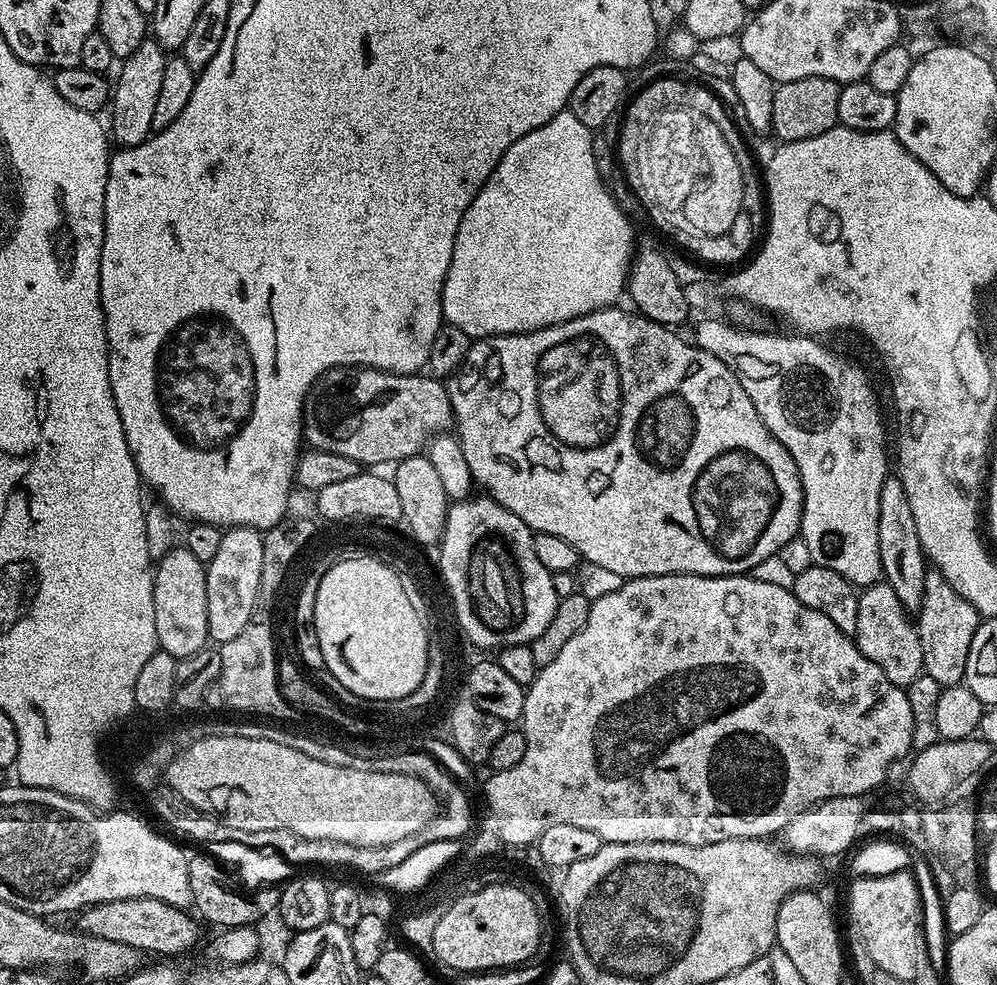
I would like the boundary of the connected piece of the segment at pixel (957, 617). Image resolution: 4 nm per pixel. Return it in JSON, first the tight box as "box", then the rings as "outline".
{"box":[915,567,981,689],"outline":[[[929,567],[926,574],[926,586],[922,594],[922,606],[915,617],[916,632],[922,642],[923,675],[934,678],[941,689],[952,687],[963,681],[966,674],[966,658],[970,658],[970,642],[974,642],[974,634],[981,622],[981,614],[973,604],[934,567]]]}

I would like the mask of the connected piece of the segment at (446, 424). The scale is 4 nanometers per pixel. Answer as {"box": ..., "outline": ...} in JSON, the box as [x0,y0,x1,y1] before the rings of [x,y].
{"box":[302,366,453,466],"outline":[[[349,366],[332,368],[312,383],[304,398],[302,436],[308,448],[342,454],[342,458],[354,458],[354,462],[362,466],[392,466],[411,456],[421,455],[437,432],[449,431],[453,424],[448,389],[439,379],[428,374],[396,376],[393,372],[383,372],[381,368]]]}

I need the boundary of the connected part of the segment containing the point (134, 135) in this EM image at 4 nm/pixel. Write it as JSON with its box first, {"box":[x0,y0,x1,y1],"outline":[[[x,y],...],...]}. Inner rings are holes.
{"box":[110,38,168,148],"outline":[[[149,38],[119,65],[120,73],[118,68],[115,73],[116,84],[114,80],[114,87],[110,92],[110,109],[112,108],[110,136],[115,143],[117,140],[120,148],[133,148],[153,135],[154,105],[162,87],[162,70],[166,70],[168,59],[166,49],[155,38]]]}

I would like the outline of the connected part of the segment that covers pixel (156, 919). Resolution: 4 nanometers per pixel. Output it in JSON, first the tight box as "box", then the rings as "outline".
{"box":[75,898,201,958],"outline":[[[158,898],[103,900],[100,904],[89,904],[80,909],[75,917],[75,927],[86,936],[134,946],[141,954],[157,952],[160,958],[176,958],[172,956],[190,951],[200,940],[201,925],[195,915],[188,914],[185,909],[170,906]]]}

